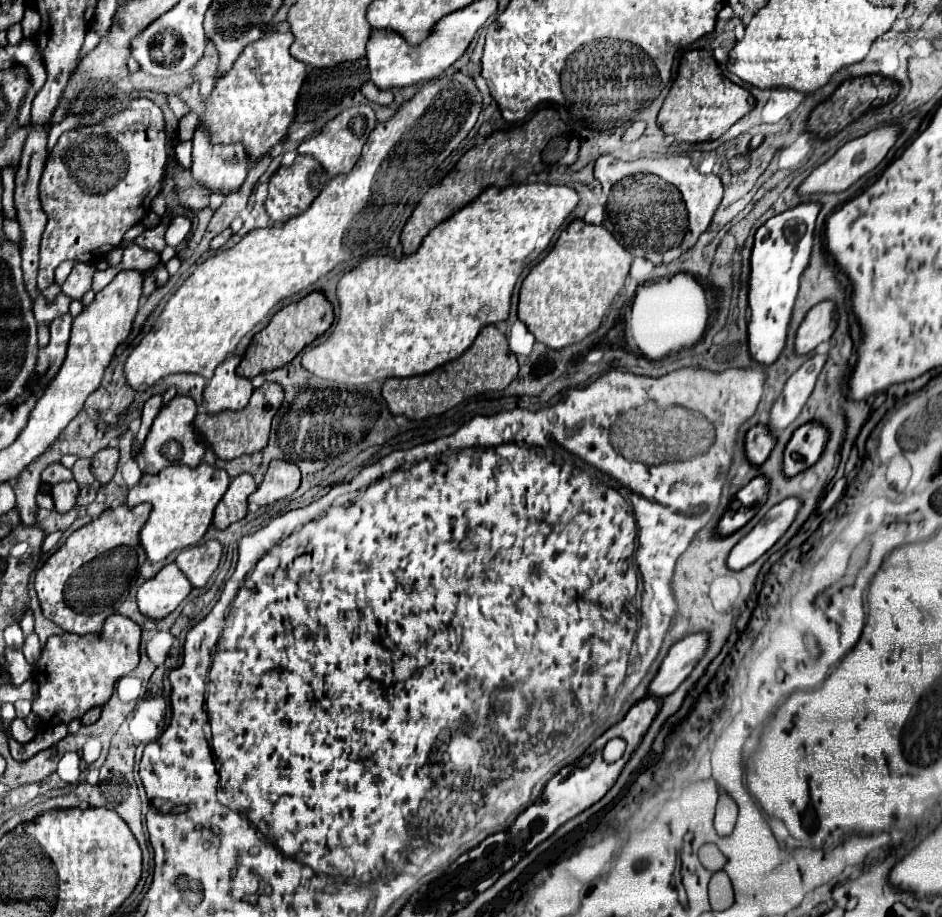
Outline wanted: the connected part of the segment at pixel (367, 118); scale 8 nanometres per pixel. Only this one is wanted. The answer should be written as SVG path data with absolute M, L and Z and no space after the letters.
M370 105L350 107L350 109L342 111L340 115L336 115L332 121L328 121L314 137L304 139L300 143L300 147L298 147L298 153L316 157L322 163L322 167L326 169L326 173L330 177L340 175L340 173L346 173L358 161L360 151L362 151L362 145L368 141L368 135L372 133L374 125L376 125L376 117L374 117L374 111L372 111Z

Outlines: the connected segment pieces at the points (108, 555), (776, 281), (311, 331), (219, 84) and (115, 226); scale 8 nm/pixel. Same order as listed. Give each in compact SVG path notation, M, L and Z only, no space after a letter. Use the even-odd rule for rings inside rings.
M148 503L132 509L120 505L74 531L36 571L34 589L44 617L68 633L98 633L104 619L126 599L128 589L138 575L138 567L146 561L144 551L138 547L138 531L148 515Z
M800 203L768 219L754 235L748 277L748 351L760 365L770 365L784 349L792 307L798 295L800 275L810 261L814 221L820 211L818 203Z
M314 291L314 293L306 295L304 299L282 307L270 319L266 329L262 329L260 333L256 333L252 337L252 343L246 349L246 353L242 357L242 363L238 367L238 375L252 379L260 373L266 373L266 371L282 367L284 363L290 363L304 347L308 347L314 339L324 335L328 331L328 327L332 325L332 321L334 321L332 305L328 303L328 299L320 291Z
M290 31L266 33L264 39L246 45L232 69L216 81L212 95L204 101L202 113L202 119L212 129L214 143L242 141L248 155L260 159L286 137L294 121L300 87L306 79L306 65L290 55L292 43L294 35Z
M146 97L132 99L130 105L116 117L110 117L92 127L78 127L58 139L46 159L46 167L40 179L40 203L48 215L40 245L40 289L46 289L54 283L54 271L62 261L72 259L80 263L98 263L102 257L96 255L106 255L122 243L124 233L148 215L152 199L160 193L166 157L164 113L154 101Z

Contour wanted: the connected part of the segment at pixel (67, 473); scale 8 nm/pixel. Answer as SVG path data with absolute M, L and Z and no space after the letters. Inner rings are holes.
M50 463L44 471L42 471L42 481L48 483L48 485L56 485L60 481L66 481L72 477L72 471L66 469L62 463Z

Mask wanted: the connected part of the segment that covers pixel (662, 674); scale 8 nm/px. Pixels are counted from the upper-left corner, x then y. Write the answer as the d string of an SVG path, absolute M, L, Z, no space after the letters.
M694 633L678 643L674 643L668 655L662 659L658 673L648 685L648 695L656 699L664 699L678 689L678 685L690 675L698 659L706 653L708 635Z

